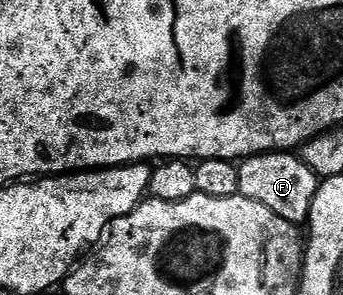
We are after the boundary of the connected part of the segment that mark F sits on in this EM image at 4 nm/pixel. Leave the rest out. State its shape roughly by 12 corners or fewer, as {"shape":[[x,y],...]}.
{"shape":[[269,151],[239,164],[238,189],[297,225],[321,178],[299,154]]}

